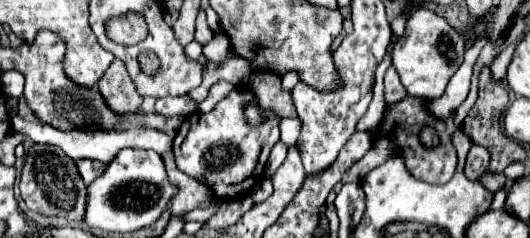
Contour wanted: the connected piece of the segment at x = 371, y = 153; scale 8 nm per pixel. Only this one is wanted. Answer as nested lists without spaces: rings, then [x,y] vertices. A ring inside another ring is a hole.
[[[405,97],[401,103],[391,105],[389,113],[383,117],[377,137],[373,137],[373,147],[365,153],[365,157],[361,157],[349,171],[347,171],[347,179],[345,181],[361,181],[369,169],[381,165],[381,161],[385,161],[391,155],[401,155],[405,159],[407,169],[421,181],[425,183],[435,183],[435,185],[443,185],[453,177],[453,171],[457,167],[457,155],[455,155],[455,147],[451,145],[449,133],[457,131],[453,119],[449,119],[449,123],[433,123],[433,119],[429,119],[429,115],[425,115],[425,111],[421,111],[421,103],[427,103],[427,99],[411,99]],[[423,127],[433,127],[439,135],[437,145],[433,147],[425,147],[419,141],[419,133]]]

